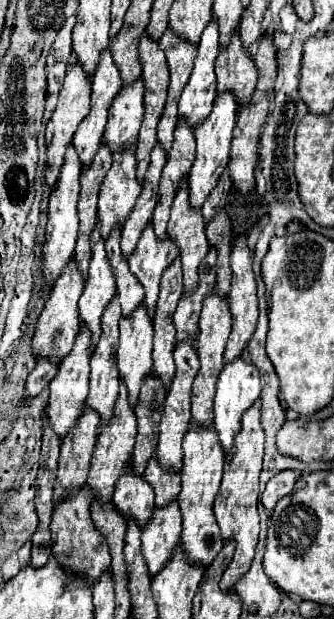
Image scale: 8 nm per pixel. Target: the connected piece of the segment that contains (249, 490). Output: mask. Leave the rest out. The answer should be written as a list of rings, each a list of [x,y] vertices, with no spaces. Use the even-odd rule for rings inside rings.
[[[257,400],[245,414],[241,432],[235,436],[235,444],[231,452],[225,456],[225,472],[221,480],[221,488],[215,498],[215,518],[221,528],[221,536],[225,542],[235,542],[235,556],[227,570],[223,572],[221,586],[223,590],[233,590],[239,578],[249,570],[255,546],[259,540],[259,514],[257,514],[257,496],[259,496],[259,474],[261,474],[261,460],[263,460],[263,428],[259,422],[261,416],[261,402]]]

